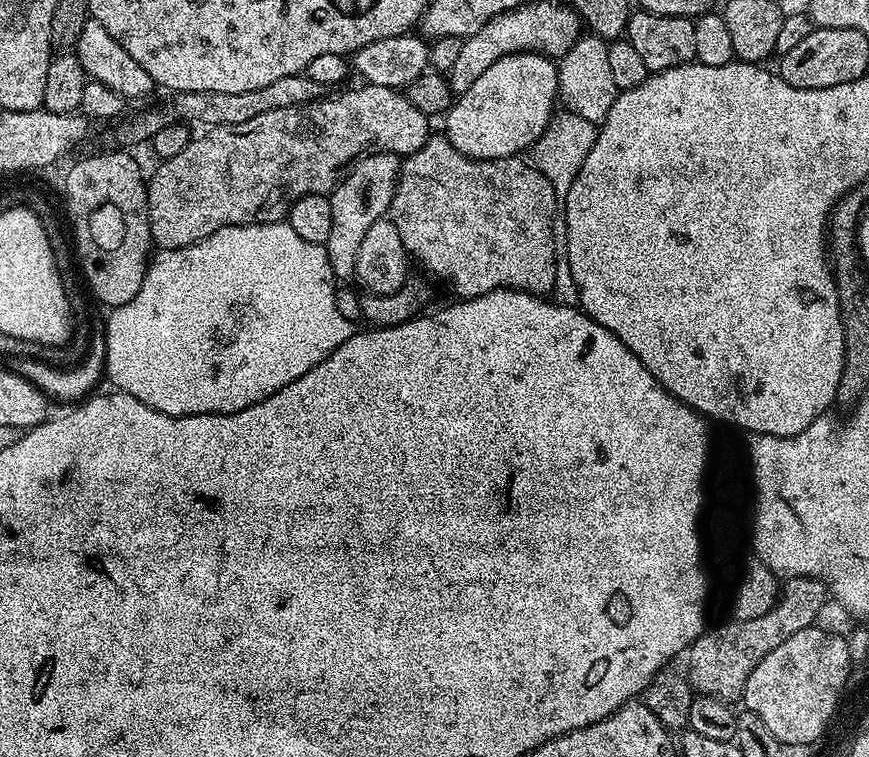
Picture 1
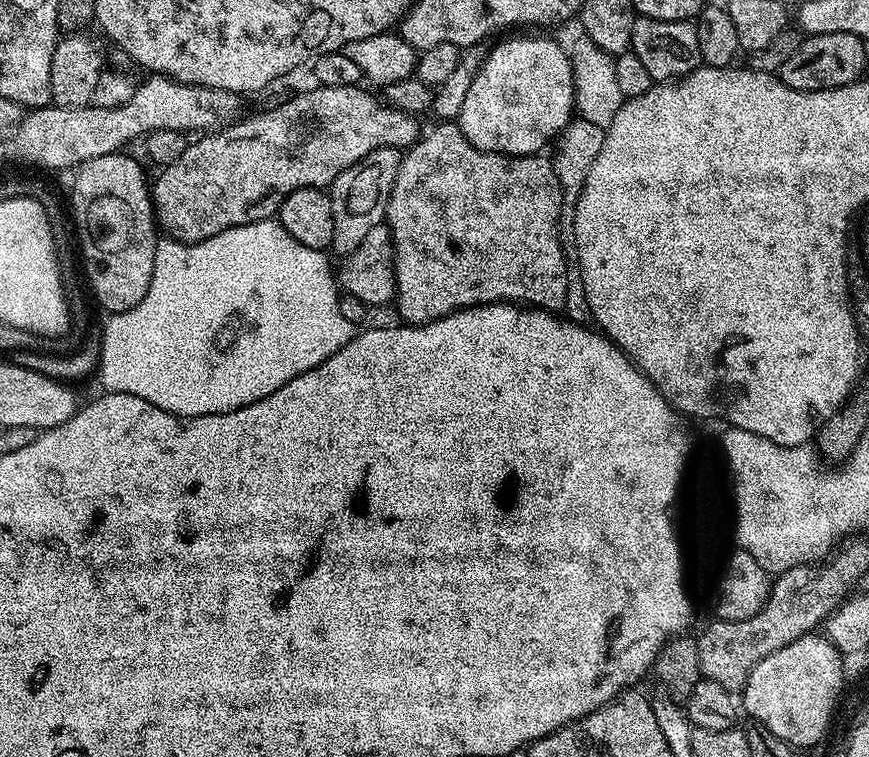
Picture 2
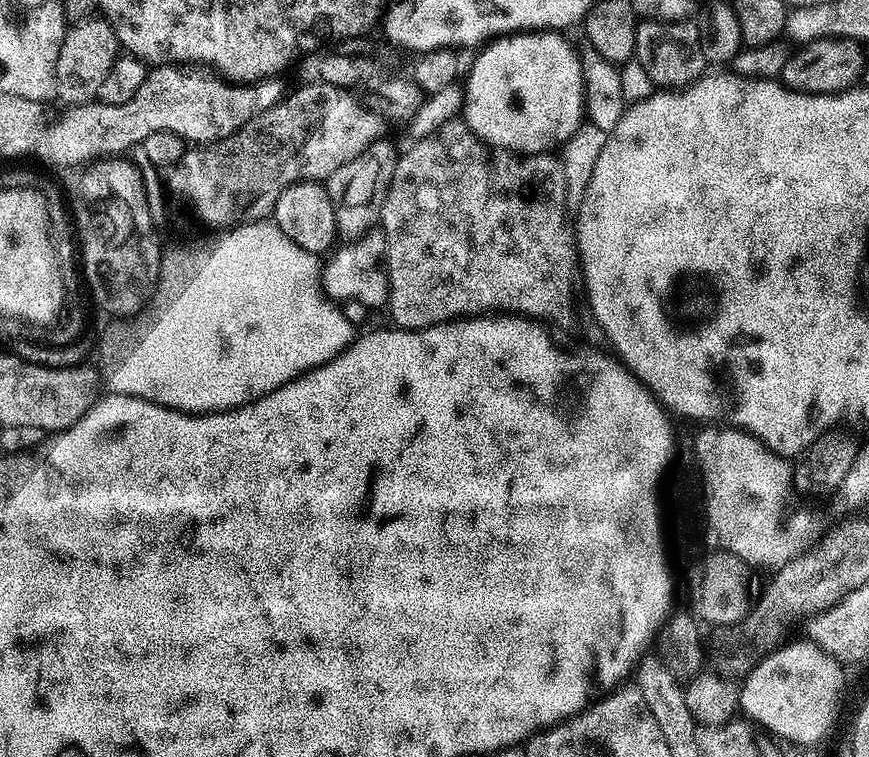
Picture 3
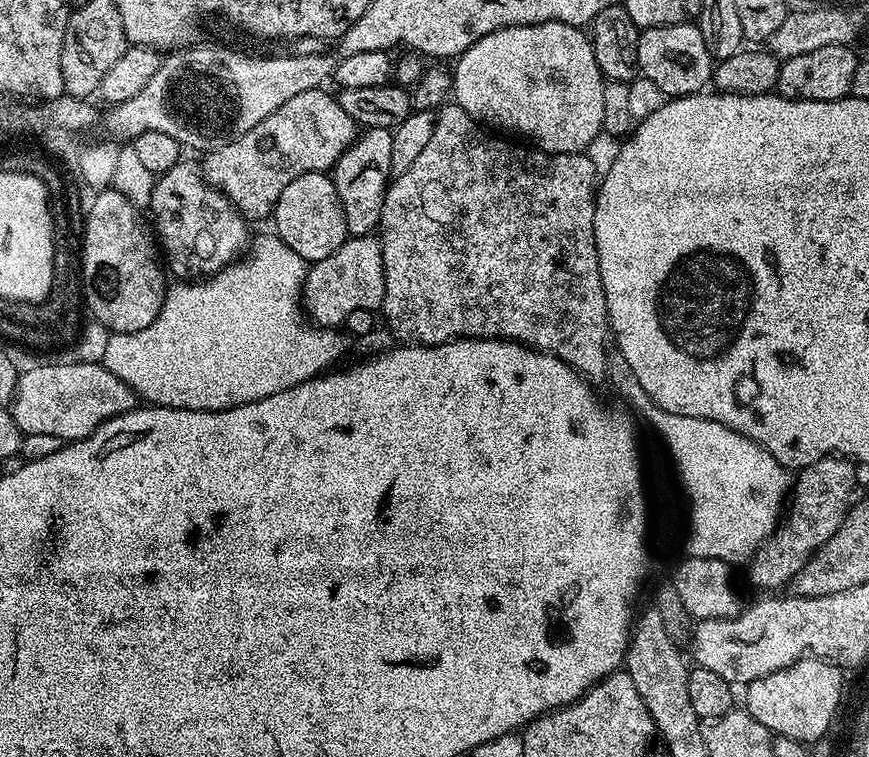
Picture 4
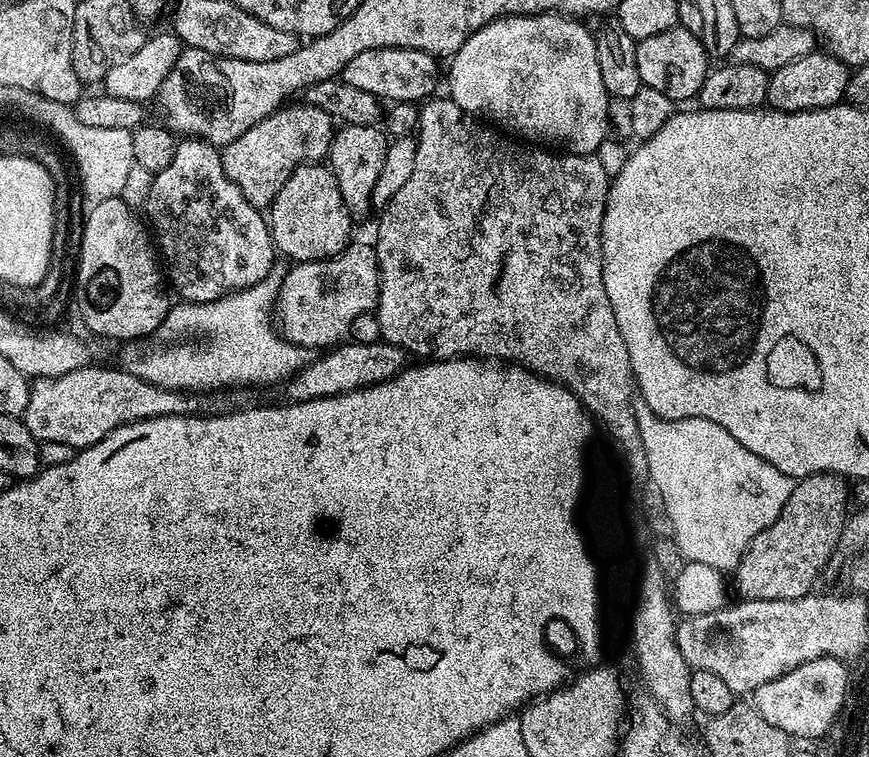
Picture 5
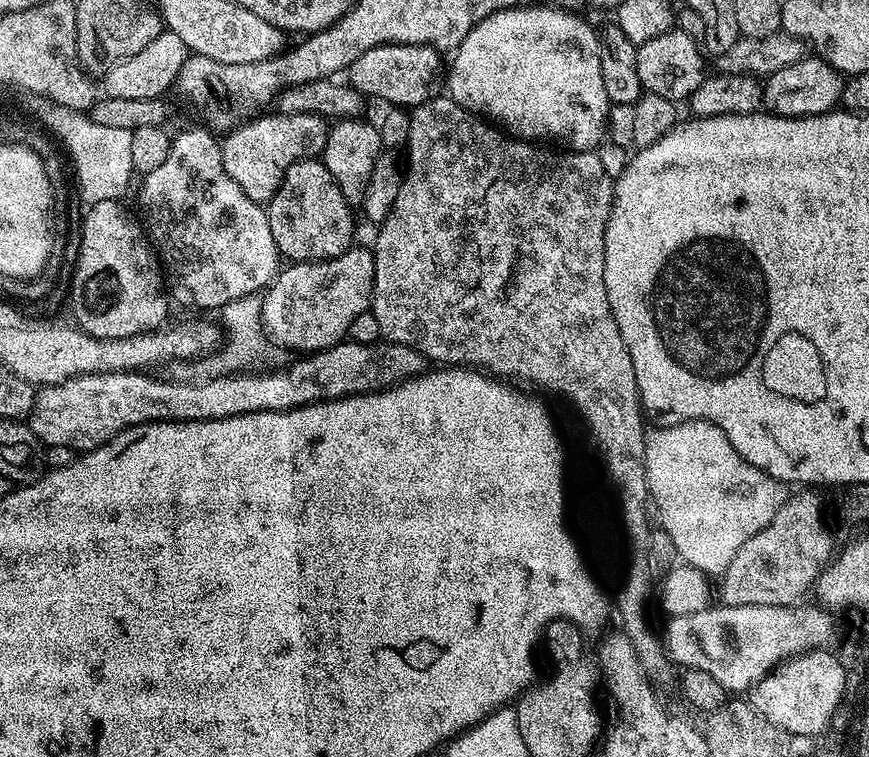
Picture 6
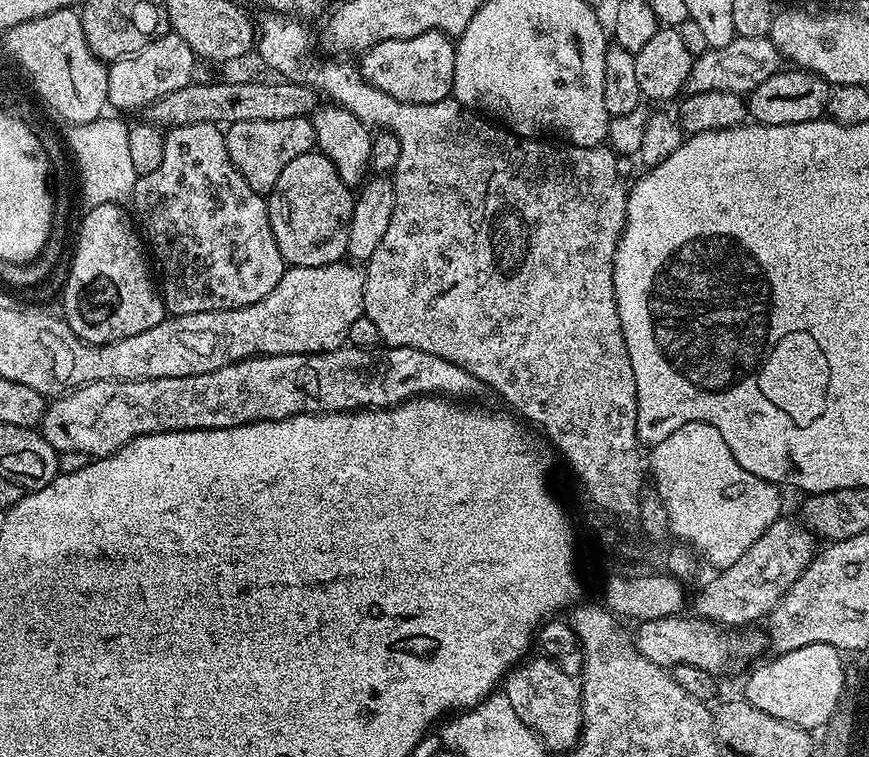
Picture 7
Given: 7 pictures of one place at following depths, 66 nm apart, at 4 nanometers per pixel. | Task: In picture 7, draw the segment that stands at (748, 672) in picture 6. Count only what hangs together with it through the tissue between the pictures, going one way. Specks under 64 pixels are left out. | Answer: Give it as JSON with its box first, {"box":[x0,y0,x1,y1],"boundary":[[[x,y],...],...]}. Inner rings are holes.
{"box":[634,614,762,678],"boundary":[[[695,614],[679,616],[663,616],[657,620],[642,620],[635,625],[634,639],[638,654],[642,658],[650,658],[660,668],[669,670],[678,664],[698,666],[698,670],[706,670],[717,678],[728,668],[728,660],[752,660],[762,648],[762,636],[750,630],[729,630],[723,624],[714,624],[710,620],[702,620]]]}

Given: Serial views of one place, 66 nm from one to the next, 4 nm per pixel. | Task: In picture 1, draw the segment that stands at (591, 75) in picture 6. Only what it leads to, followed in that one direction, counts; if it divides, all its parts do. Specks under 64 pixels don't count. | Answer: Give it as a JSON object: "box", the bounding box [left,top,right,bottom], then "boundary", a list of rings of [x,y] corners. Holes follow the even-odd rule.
{"box":[443,52,558,160],"boundary":[[[516,52],[513,56],[503,56],[486,70],[470,86],[470,90],[459,93],[454,103],[443,117],[443,131],[448,141],[462,154],[475,160],[493,160],[507,156],[519,156],[527,153],[546,130],[552,121],[554,109],[558,104],[557,65],[547,56],[539,56],[536,52]]]}

